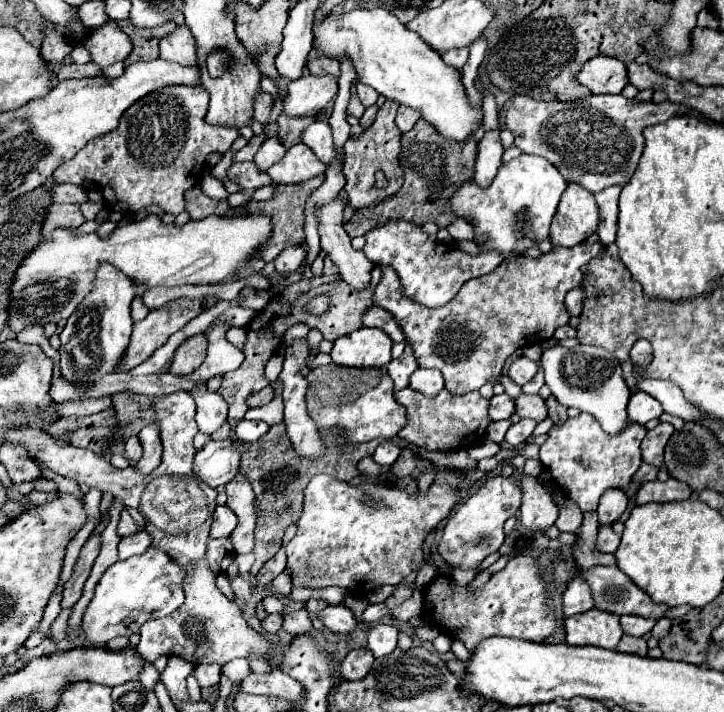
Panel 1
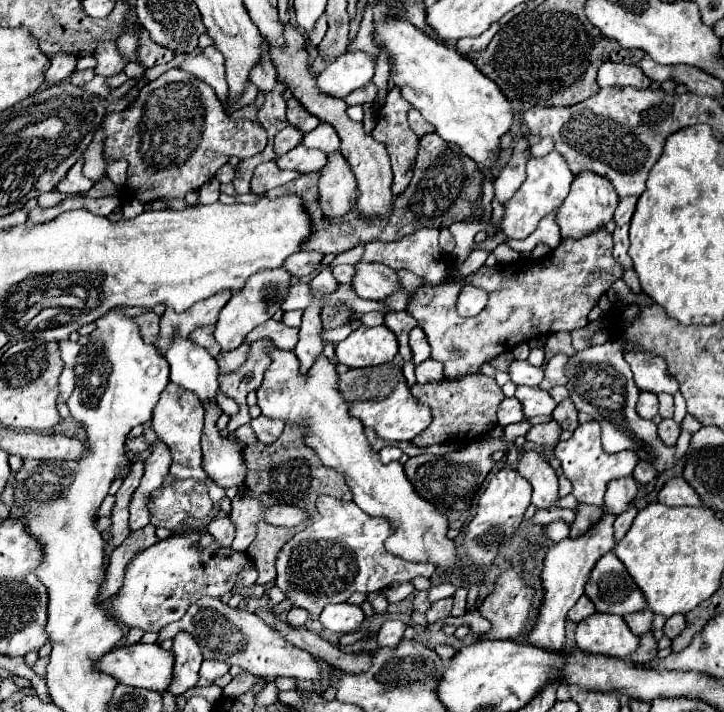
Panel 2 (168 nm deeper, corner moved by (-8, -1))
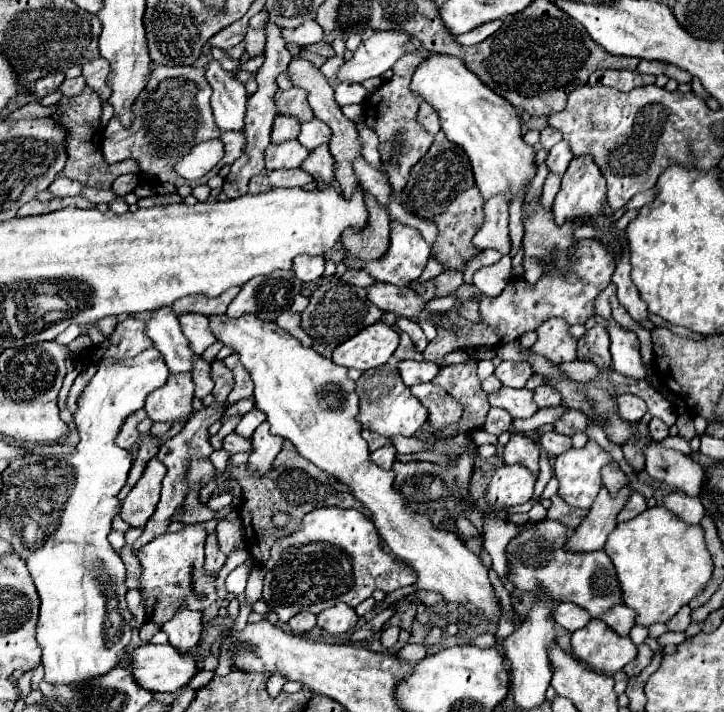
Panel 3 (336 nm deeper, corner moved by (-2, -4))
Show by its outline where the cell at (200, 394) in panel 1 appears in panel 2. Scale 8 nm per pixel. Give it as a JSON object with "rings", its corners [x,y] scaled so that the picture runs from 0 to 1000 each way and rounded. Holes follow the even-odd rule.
{"rings":[[[244,473],[228,496],[228,504],[236,515],[233,529],[239,538],[267,549],[280,566],[300,566],[302,515],[280,487]]]}

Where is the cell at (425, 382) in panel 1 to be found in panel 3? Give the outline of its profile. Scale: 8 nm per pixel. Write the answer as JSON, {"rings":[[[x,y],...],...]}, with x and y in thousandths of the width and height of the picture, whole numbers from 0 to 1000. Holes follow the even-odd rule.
{"rings":[[[554,506],[548,511],[548,517],[551,517],[551,525],[554,525],[559,542],[573,542],[573,539],[581,539],[581,537],[595,537],[604,528],[604,522],[606,522],[604,511],[573,508],[573,506]]]}

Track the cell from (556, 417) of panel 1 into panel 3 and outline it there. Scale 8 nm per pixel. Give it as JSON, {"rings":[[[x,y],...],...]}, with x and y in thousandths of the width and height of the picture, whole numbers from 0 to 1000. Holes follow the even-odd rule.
{"rings":[[[783,573],[778,587],[772,593],[767,593],[767,604],[772,610],[783,610],[783,612],[791,612],[794,607],[808,607],[811,598],[814,598],[814,587],[789,573]]]}

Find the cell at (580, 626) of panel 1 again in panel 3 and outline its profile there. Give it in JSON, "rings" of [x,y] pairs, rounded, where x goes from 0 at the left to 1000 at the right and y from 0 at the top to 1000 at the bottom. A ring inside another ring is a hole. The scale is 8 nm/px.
{"rings":[[[819,868],[808,882],[789,893],[791,916],[816,938],[849,947],[880,921],[880,907],[869,893],[849,890],[833,871]]]}

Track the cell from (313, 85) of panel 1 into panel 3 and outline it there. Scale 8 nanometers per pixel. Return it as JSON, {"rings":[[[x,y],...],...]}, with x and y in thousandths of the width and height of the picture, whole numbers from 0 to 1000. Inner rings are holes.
{"rings":[[[518,45],[515,51],[510,51],[507,56],[501,56],[493,67],[493,73],[488,76],[485,84],[479,84],[468,101],[468,112],[482,112],[482,115],[501,115],[507,110],[515,107],[526,107],[529,101],[540,98],[543,90],[562,73],[562,62],[568,59],[568,48],[562,45]]]}

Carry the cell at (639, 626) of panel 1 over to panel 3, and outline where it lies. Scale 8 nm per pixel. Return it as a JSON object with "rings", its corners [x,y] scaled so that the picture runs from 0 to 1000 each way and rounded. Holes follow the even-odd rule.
{"rings":[[[852,848],[852,851],[847,851],[844,857],[838,857],[838,862],[830,865],[830,871],[833,871],[841,882],[847,882],[855,893],[866,893],[866,890],[869,890],[869,885],[872,885],[874,876],[877,876],[874,868],[877,868],[874,857],[866,854],[863,848]]]}

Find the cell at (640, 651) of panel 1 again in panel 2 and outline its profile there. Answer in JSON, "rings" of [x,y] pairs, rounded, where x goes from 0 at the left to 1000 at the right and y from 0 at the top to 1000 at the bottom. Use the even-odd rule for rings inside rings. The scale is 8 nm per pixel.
{"rings":[[[891,889],[891,892],[883,895],[883,909],[880,909],[880,914],[874,914],[874,917],[869,920],[869,926],[872,926],[874,931],[888,934],[888,931],[902,928],[905,920],[907,920],[907,900],[905,900],[905,895],[902,895],[899,889]]]}

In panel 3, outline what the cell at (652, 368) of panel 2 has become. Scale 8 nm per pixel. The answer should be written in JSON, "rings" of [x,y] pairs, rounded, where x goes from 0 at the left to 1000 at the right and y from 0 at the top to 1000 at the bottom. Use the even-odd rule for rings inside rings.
{"rings":[[[820,442],[823,452],[833,455],[844,472],[844,497],[847,497],[847,520],[872,528],[872,531],[891,531],[891,511],[885,508],[883,497],[883,478],[877,466],[863,463],[849,449],[836,449]]]}

